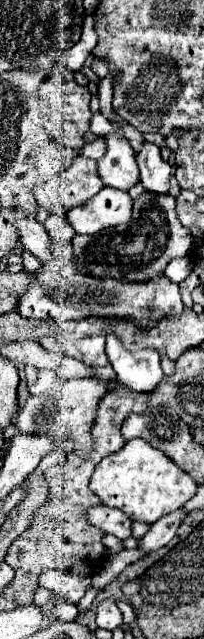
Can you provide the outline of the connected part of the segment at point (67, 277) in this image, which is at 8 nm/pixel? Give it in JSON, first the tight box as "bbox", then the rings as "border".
{"bbox":[16,242,184,328],"border":[[[54,242],[52,258],[42,262],[36,278],[30,282],[28,290],[20,296],[16,312],[24,318],[34,320],[78,320],[88,316],[120,316],[130,318],[142,328],[150,328],[156,320],[168,314],[178,314],[184,304],[180,300],[178,284],[170,282],[166,276],[154,278],[146,284],[124,284],[114,278],[90,278],[78,274],[72,268],[72,246],[70,242]]]}

